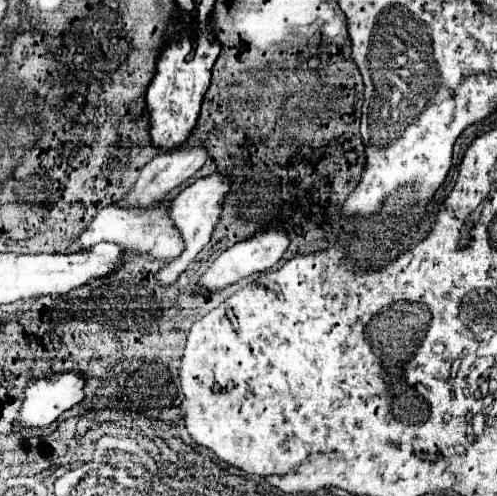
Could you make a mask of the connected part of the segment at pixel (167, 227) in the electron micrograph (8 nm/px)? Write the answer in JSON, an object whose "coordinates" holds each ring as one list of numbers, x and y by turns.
{"coordinates":[[162,201,160,207,154,207,150,211,126,211,126,209,112,207,112,205,104,207,102,211,98,211,98,215,94,215,94,219,88,223,88,227,84,231,80,231,80,235,74,239,74,245,80,251,88,251,94,245,104,241,104,243,118,245,124,253,146,255,150,259,174,259,184,251,184,247,182,247,182,239,180,239,178,231,168,221,164,205,166,205,166,201]]}

